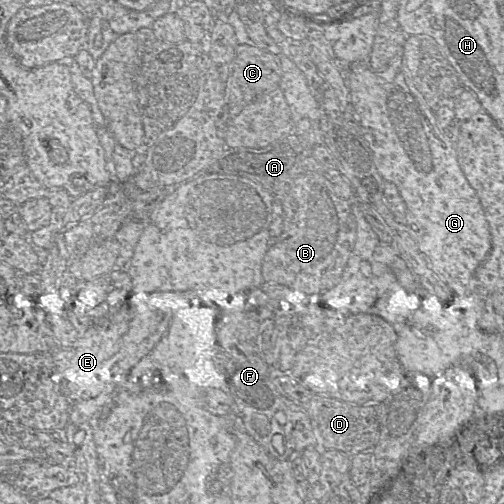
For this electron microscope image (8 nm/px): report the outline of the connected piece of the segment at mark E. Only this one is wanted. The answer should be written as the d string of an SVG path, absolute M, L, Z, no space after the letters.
M160 291L153 293L132 294L128 301L105 323L96 327L88 327L83 336L71 346L51 353L52 360L60 379L62 393L69 401L69 422L81 425L96 415L124 385L131 369L152 349L168 332L172 320L178 310L199 307L202 302L193 291Z

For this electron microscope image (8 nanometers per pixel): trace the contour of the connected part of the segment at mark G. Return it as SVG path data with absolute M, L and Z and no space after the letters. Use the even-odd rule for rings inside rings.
M398 57L384 71L373 71L367 63L354 63L346 71L346 82L350 93L350 102L358 115L360 116L361 135L367 141L374 157L376 168L385 181L393 183L402 199L406 204L405 226L413 237L421 253L426 258L430 267L440 276L440 278L449 286L455 296L465 296L469 292L469 282L475 270L486 259L491 251L491 234L489 224L484 215L484 211L479 197L472 186L467 181L463 171L458 164L457 152L455 145L448 139L438 126L434 112L427 105L425 99L420 93L415 79L403 65L402 57Z

